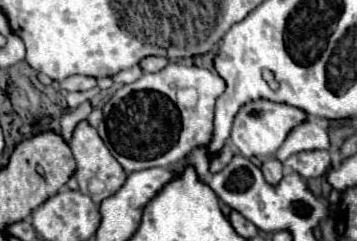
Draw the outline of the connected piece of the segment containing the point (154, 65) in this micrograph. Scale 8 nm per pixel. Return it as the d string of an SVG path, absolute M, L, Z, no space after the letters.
M145 57L141 63L139 63L139 67L143 69L143 71L149 71L149 73L157 73L159 69L163 69L167 65L167 59L163 59L163 57Z

